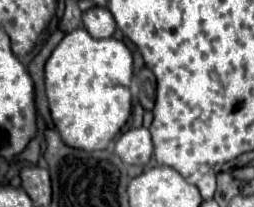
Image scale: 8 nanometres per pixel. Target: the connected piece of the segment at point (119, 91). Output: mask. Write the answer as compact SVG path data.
M83 27L67 33L61 39L61 43L55 47L55 51L45 63L45 91L51 119L63 143L67 143L67 147L83 151L107 149L107 145L115 139L115 135L121 131L121 127L127 123L131 115L131 91L129 91L131 77L133 77L133 57L123 41L117 41L113 37L95 39Z

